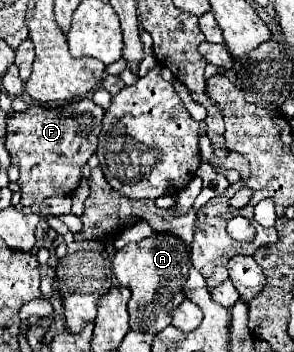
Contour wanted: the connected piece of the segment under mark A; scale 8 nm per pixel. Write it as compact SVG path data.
M154 233L146 241L130 243L116 251L114 255L114 273L120 285L132 291L128 301L130 329L134 331L152 331L158 333L172 321L172 309L184 301L184 283L188 277L188 247L174 235Z

